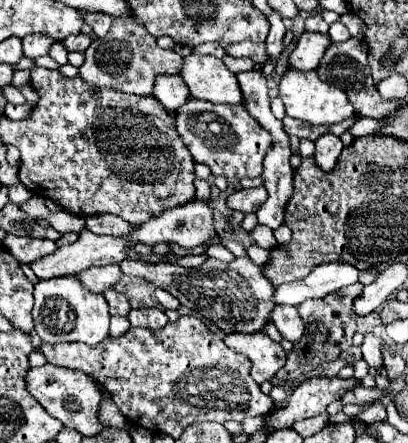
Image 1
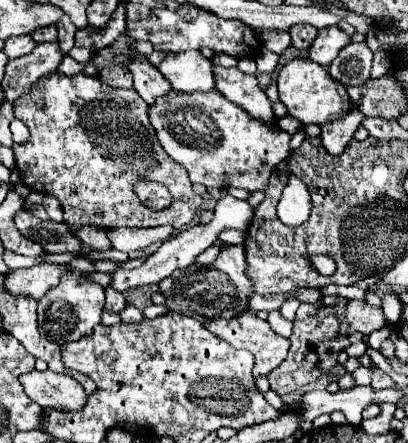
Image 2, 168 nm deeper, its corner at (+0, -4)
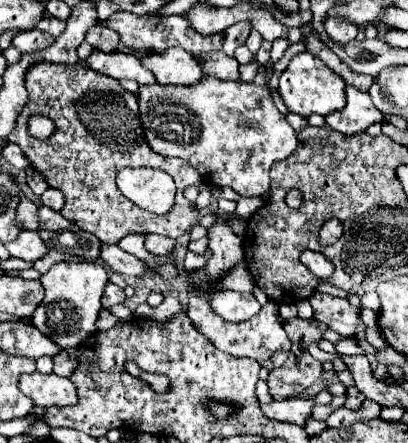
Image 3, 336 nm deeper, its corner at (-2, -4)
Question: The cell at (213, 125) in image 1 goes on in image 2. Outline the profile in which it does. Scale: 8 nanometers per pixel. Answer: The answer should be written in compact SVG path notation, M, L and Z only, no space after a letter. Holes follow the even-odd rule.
M171 89L167 95L159 97L153 105L149 105L149 121L165 153L187 169L191 183L201 183L207 188L215 186L235 187L247 191L264 190L273 168L289 155L290 134L282 130L270 130L257 119L253 119L245 109L227 101L217 89L193 93L181 93Z

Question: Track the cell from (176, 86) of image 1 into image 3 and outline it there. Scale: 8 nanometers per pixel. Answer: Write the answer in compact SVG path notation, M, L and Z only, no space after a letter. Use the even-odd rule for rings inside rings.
M93 51L93 55L87 59L87 65L113 79L133 79L135 83L139 83L139 87L149 87L157 83L151 71L143 67L139 57L133 57L129 53Z

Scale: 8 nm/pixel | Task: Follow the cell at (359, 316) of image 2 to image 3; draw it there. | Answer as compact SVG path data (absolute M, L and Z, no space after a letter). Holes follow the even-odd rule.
M315 291L309 303L313 305L313 315L341 335L353 335L361 325L361 307L351 305L347 299Z

